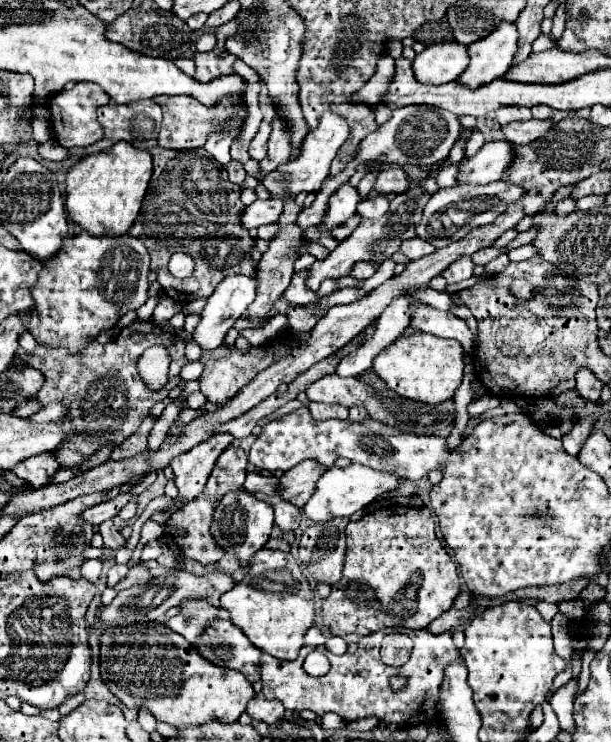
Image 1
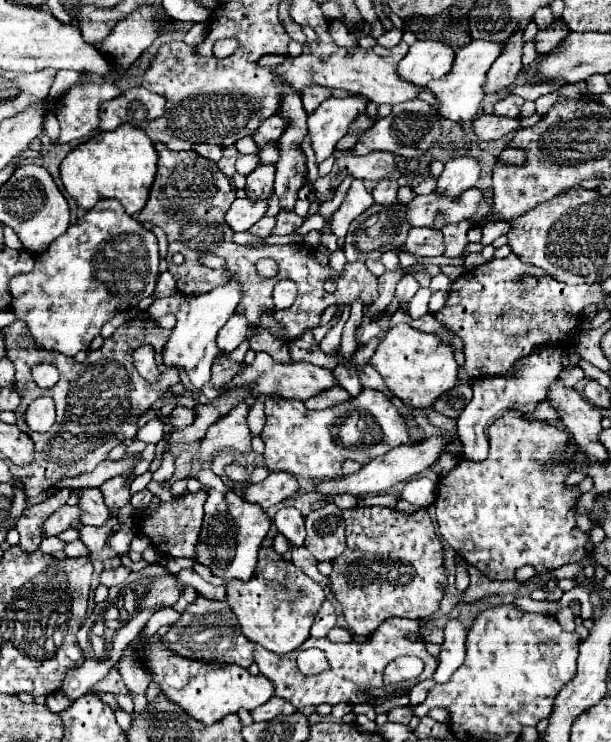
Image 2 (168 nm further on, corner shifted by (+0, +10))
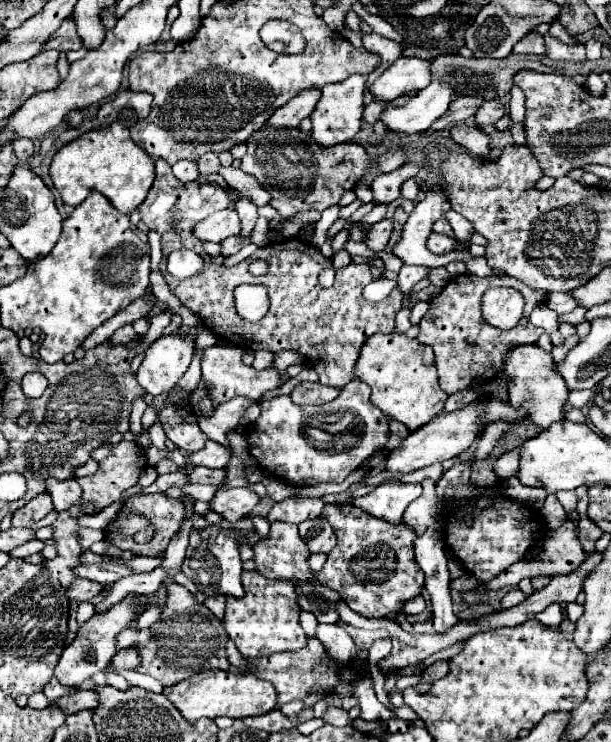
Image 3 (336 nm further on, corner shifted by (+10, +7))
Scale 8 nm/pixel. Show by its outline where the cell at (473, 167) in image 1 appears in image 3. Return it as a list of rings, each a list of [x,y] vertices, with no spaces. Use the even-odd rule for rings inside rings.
[[[428,190],[426,198],[414,206],[414,212],[404,224],[402,240],[398,240],[394,246],[394,256],[398,256],[404,264],[422,264],[428,268],[438,268],[454,262],[452,254],[436,256],[426,248],[426,238],[432,232],[433,223],[448,210],[450,206],[444,192]]]

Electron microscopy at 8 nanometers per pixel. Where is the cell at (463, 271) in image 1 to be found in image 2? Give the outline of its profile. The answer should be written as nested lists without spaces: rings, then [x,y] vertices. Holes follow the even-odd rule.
[[[460,221],[458,225],[444,225],[442,233],[444,233],[444,243],[446,243],[446,251],[444,257],[450,259],[462,259],[466,255],[466,245],[468,245],[468,237],[466,231],[470,229],[470,221]]]

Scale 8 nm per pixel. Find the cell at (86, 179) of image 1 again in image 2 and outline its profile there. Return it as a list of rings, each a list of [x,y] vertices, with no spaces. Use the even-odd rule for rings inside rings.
[[[126,123],[114,131],[98,133],[70,151],[60,165],[60,175],[64,189],[78,207],[88,211],[102,199],[116,199],[122,203],[126,213],[134,215],[146,203],[156,173],[156,161],[158,155],[150,137],[142,129]]]

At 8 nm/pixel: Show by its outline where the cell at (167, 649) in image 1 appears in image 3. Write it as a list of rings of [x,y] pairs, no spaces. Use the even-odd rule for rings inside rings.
[[[208,670],[200,672],[196,676],[190,676],[188,680],[166,688],[164,694],[176,704],[176,708],[182,712],[182,716],[188,722],[196,722],[200,718],[246,718],[246,716],[260,716],[272,710],[278,710],[278,698],[276,688],[268,680],[260,680],[254,674],[242,674],[236,676],[228,670]]]

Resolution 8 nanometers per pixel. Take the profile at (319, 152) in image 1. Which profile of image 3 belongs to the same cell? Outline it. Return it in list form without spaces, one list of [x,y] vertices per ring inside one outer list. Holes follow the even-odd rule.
[[[354,74],[342,82],[336,84],[326,84],[322,88],[322,98],[318,100],[314,112],[310,114],[312,118],[312,136],[316,138],[318,144],[322,146],[334,146],[340,142],[352,140],[362,124],[362,106],[364,106],[364,88],[366,88],[368,76]]]

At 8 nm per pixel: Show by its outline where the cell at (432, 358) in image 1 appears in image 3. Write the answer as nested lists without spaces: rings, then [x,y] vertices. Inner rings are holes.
[[[372,334],[360,350],[354,374],[372,388],[372,404],[388,418],[406,424],[410,432],[440,414],[448,398],[448,394],[438,386],[432,348],[418,340],[410,340],[404,334]]]

